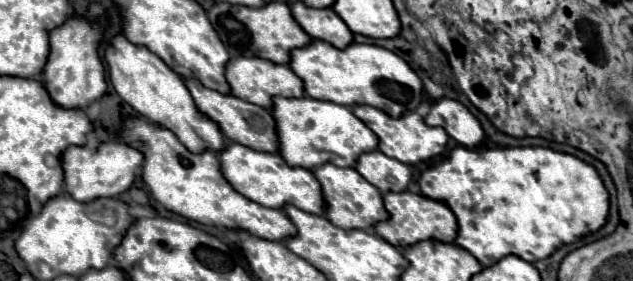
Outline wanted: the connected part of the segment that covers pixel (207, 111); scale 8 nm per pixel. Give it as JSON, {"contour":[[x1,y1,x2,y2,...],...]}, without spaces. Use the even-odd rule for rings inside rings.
{"contour":[[183,77,189,93,193,95,193,101,197,105,197,109,209,117,211,121,215,121,221,129,221,133,233,141,233,143,241,143,245,147,251,147,255,151,269,151,269,153,275,153,277,151,277,135,275,135,275,123,273,123,273,115,259,107,259,105,253,105,249,101,243,101,235,95,223,95,219,91,213,91,213,89,207,89,203,87,195,77]]}

